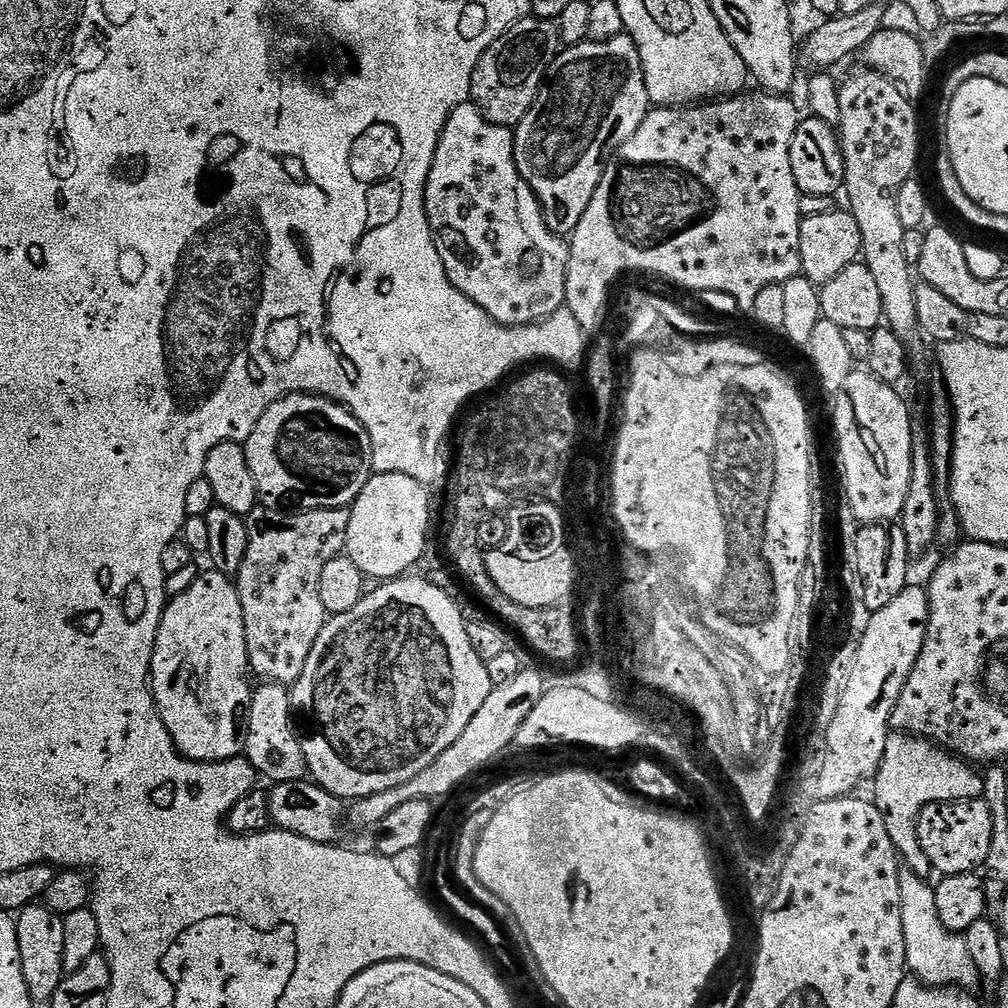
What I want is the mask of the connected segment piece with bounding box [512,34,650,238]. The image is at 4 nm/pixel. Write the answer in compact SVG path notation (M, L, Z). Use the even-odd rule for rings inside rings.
M627 34L618 38L610 38L610 42L602 42L601 44L585 42L565 47L560 55L549 63L548 75L540 88L538 98L532 109L526 114L526 118L522 118L522 122L516 125L512 141L514 142L514 162L518 166L518 174L530 186L530 190L534 190L542 214L546 218L546 226L550 226L550 230L554 234L565 238L571 237L573 230L582 218L582 214L586 214L586 206L590 206L590 198L594 198L594 190L598 190L598 186L602 182L606 162L611 160L615 152L632 137L634 130L638 130L638 126L642 126L649 111L650 101L646 90L646 78L642 70L642 58L638 54L638 46Z

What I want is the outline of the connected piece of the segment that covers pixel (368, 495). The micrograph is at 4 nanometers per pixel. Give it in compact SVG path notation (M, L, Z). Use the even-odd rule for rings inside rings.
M381 472L373 474L366 482L366 486L362 490L362 494L358 494L358 498L350 506L350 530L348 531L348 543L346 545L347 556L356 563L358 570L362 570L365 576L374 575L375 578L387 582L403 577L420 559L424 556L424 547L428 544L428 492L429 489L425 485L418 483L414 478L410 478L401 472Z

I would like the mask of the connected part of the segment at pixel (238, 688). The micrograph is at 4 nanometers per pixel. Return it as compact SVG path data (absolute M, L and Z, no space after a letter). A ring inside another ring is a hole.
M215 570L201 571L197 575L195 582L188 587L185 592L171 597L167 601L164 616L160 619L158 634L156 635L156 645L152 655L152 671L150 673L150 687L152 696L156 700L156 709L160 711L162 722L170 734L176 751L185 756L187 760L199 760L201 762L211 762L213 760L232 760L244 752L244 743L248 737L248 711L252 705L253 685L248 685L250 669L248 666L248 651L246 650L246 626L242 618L242 602L236 589L235 583L229 577Z

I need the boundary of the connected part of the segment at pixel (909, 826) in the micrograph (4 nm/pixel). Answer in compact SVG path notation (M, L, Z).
M898 731L889 735L880 768L874 777L875 784L874 802L882 818L886 818L886 831L890 833L890 842L894 842L896 855L906 865L907 871L925 878L931 877L934 869L930 861L924 859L924 851L916 833L920 811L931 804L978 800L984 795L984 777L969 761L953 756L922 736Z

